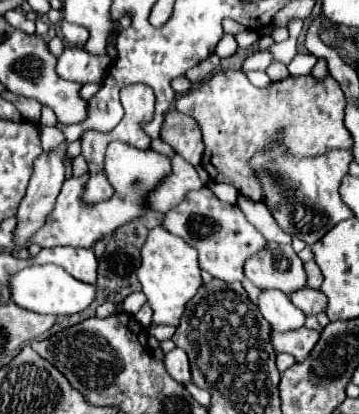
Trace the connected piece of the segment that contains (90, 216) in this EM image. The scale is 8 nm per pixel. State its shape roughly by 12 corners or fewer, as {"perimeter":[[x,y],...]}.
{"perimeter":[[110,143],[108,201],[84,205],[90,173],[64,181],[30,243],[92,247],[148,213],[172,173],[152,147]]}

